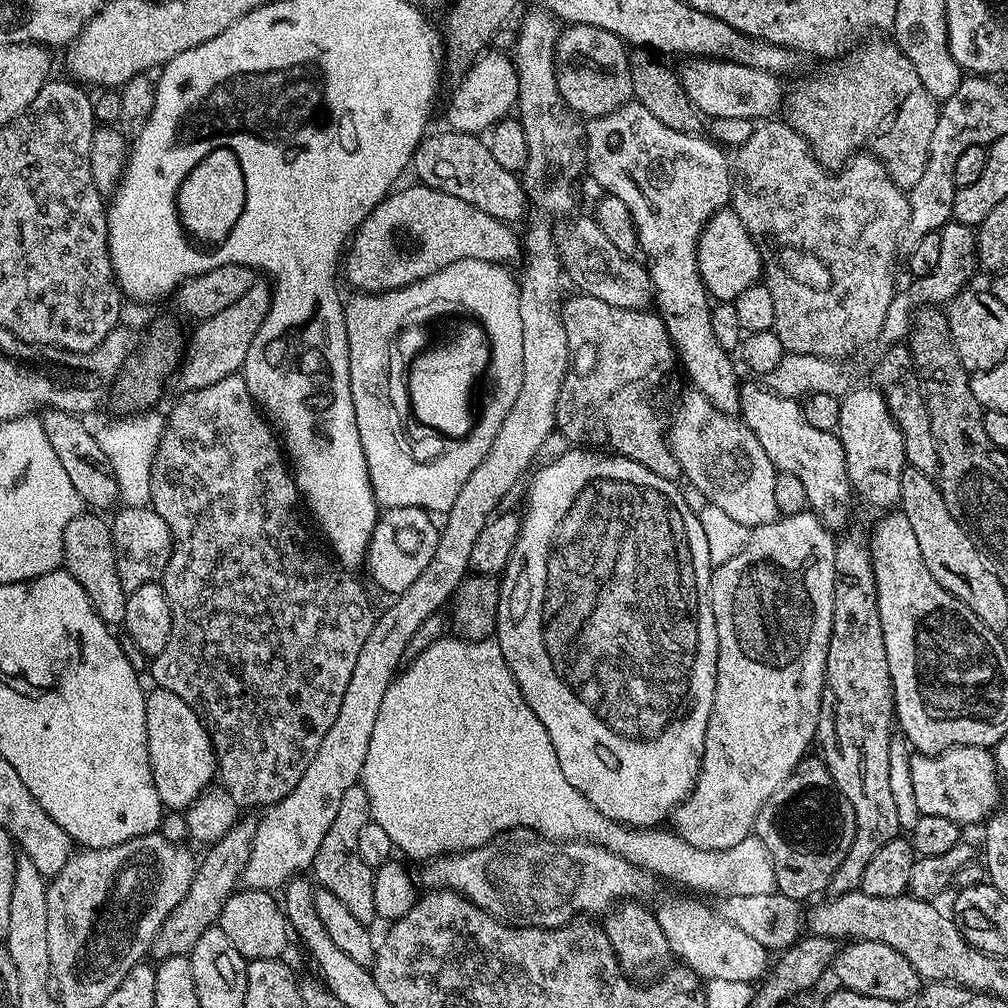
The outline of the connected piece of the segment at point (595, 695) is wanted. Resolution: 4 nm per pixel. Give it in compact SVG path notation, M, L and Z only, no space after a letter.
M572 446L567 450L569 452L562 453L553 464L535 469L535 472L537 471L536 477L533 478L532 485L528 488L528 509L522 512L520 533L516 539L514 550L510 554L510 562L504 567L503 573L499 577L498 622L494 638L502 650L502 658L506 658L506 666L510 666L510 674L514 674L514 682L518 682L520 692L526 698L530 710L534 710L534 714L538 714L538 722L542 722L542 726L546 726L546 734L550 734L550 742L554 742L554 754L558 754L558 766L562 766L562 774L566 774L570 786L574 786L574 790L581 792L598 810L602 810L602 814L606 814L606 818L619 824L627 824L629 828L654 828L663 825L676 811L679 804L691 794L692 789L696 787L696 779L700 773L706 722L710 722L710 710L714 702L716 663L718 662L718 630L714 622L714 610L708 593L714 565L710 562L710 550L706 546L706 533L702 530L699 515L692 512L690 506L686 506L683 491L673 481L658 478L658 474L654 474L654 470L646 470L646 466L642 466L625 456L609 454L604 450L585 450L580 446Z

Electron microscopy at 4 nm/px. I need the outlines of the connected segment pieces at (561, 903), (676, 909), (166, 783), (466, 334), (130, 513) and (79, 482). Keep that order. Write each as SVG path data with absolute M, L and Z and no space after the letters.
M511 828L510 830L506 830L505 832L499 832L496 837L490 842L486 842L482 846L478 846L477 848L472 848L468 852L453 852L446 856L437 856L425 863L423 865L424 873L421 876L418 876L419 883L423 885L425 889L428 890L435 890L437 888L448 888L451 892L456 892L460 896L465 896L466 899L472 904L477 904L479 908L481 908L484 912L489 912L490 915L495 918L495 920L503 920L506 924L514 924L517 928L560 928L564 924L570 924L573 920L583 917L585 914L592 914L588 912L600 912L599 914L607 913L609 910L616 907L617 904L621 903L625 898L644 898L644 895L647 894L648 891L652 888L652 883L654 883L653 877L649 875L649 873L645 872L642 868L636 868L630 862L626 862L626 858L622 858L618 854L614 854L610 850L606 850L602 846L598 846L597 844L588 844L585 840L566 840L566 841L559 841L559 840L550 840L546 836L541 836L539 832L535 832L534 830L530 830L529 828Z
M678 898L668 900L655 909L656 921L666 935L669 951L685 963L689 971L705 981L729 979L754 984L761 981L770 968L769 949L743 933L738 926L726 922L709 905Z
M153 687L144 697L146 702L146 746L148 761L154 778L154 790L158 790L158 798L165 809L180 808L186 810L217 779L216 751L212 748L212 739L200 716L178 694L170 694L170 690Z
M470 328L464 330L448 350L418 357L418 363L412 370L415 375L412 392L416 410L426 422L446 432L462 432L468 426L468 390L486 360L486 352L484 336L476 328Z
M124 506L116 514L116 517L111 517L110 523L118 576L122 578L124 591L130 593L138 590L138 586L157 583L163 577L172 554L170 526L166 526L164 519L150 506L147 508Z
M57 408L47 409L47 411L43 413L42 419L44 421L44 429L46 430L46 438L50 438L50 446L54 446L54 454L58 454L58 462L62 462L66 474L70 474L70 482L74 482L74 490L78 490L81 501L92 510L104 510L100 508L112 507L112 509L115 509L120 500L118 482L114 478L114 470L110 466L110 458L106 458L97 433L95 431L91 432L91 430L80 421L83 419L81 419L79 415L70 412L60 412Z

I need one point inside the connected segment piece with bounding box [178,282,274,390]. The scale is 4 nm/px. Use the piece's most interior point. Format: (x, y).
(219, 346)

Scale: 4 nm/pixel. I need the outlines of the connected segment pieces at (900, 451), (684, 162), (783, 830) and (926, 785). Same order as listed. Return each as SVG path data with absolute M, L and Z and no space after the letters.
M856 386L842 397L838 414L838 435L846 458L848 481L852 483L852 491L858 500L869 504L872 508L884 508L880 510L895 509L900 503L902 474L906 467L904 435L900 427L897 426L896 419L890 414L890 406L886 402L886 398L875 386L868 386L868 388Z
M637 102L622 105L605 116L589 119L586 124L586 147L588 150L587 175L596 179L596 184L607 195L622 198L626 210L634 218L639 247L648 255L646 267L654 304L664 319L668 336L678 353L682 372L692 379L691 387L706 394L718 410L731 416L740 410L741 377L736 377L733 357L714 338L714 326L710 326L712 304L705 288L696 253L700 246L700 235L705 224L720 209L729 207L732 199L732 170L725 149L704 134L682 133L664 126L645 106Z
M812 759L801 760L790 778L766 798L762 810L758 810L754 829L754 835L761 840L772 862L775 891L801 902L819 897L819 892L831 885L834 870L842 866L842 858L846 858L846 850L850 850L850 842L854 842L856 829L854 810L837 792L830 770L823 759Z
M958 746L947 748L945 752L940 752L937 756L913 755L910 762L910 778L914 778L914 799L918 802L920 815L950 818L955 824L961 826L976 823L979 825L987 821L1002 799L1000 778L996 771L996 758L987 748Z

